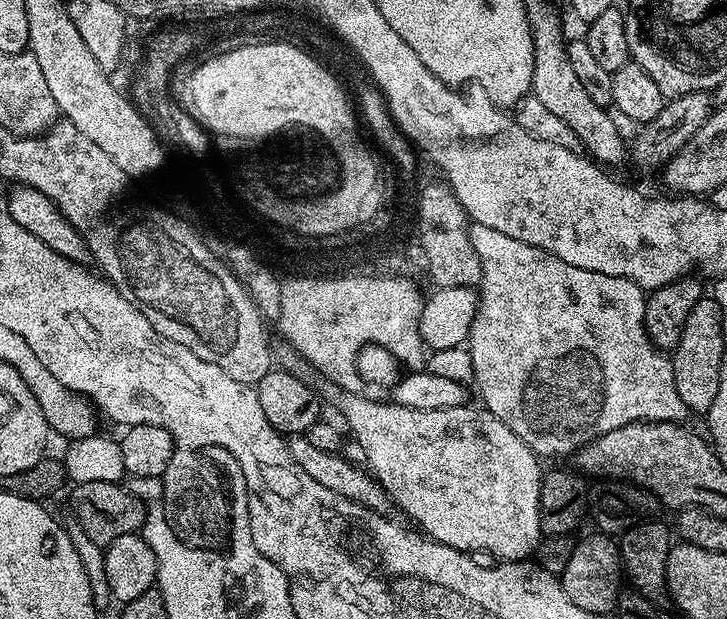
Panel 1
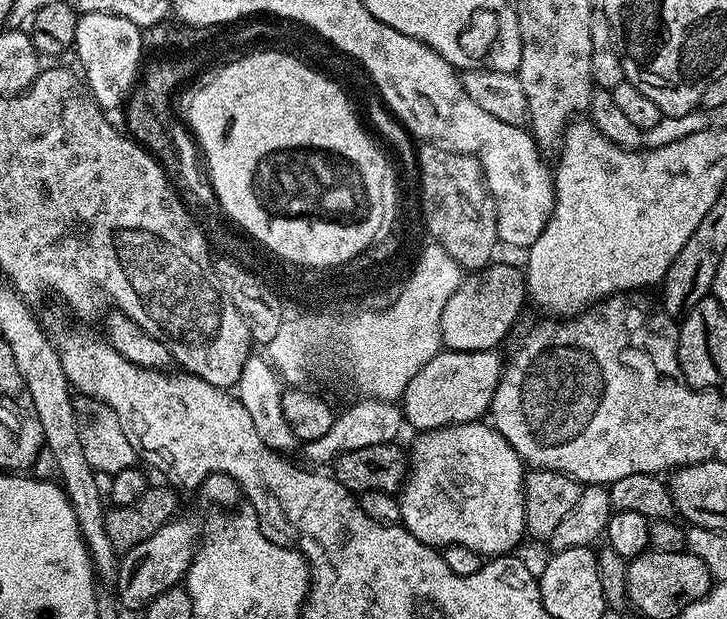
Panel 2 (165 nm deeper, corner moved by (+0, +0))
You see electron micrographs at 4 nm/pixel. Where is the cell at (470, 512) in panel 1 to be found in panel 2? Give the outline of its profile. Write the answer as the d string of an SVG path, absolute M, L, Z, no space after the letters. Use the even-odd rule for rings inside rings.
M473 422L470 424L451 424L445 428L430 428L419 433L420 436L412 444L412 452L410 448L410 467L404 477L404 483L398 493L400 504L399 523L410 534L414 534L414 538L418 538L424 544L431 544L433 548L440 550L449 544L457 544L458 546L470 546L470 550L474 550L481 558L495 558L511 553L512 548L520 539L525 539L526 529L524 526L524 477L526 475L526 465L520 456L510 446L510 442L506 442L506 438L502 438L500 431L492 427L488 422Z

